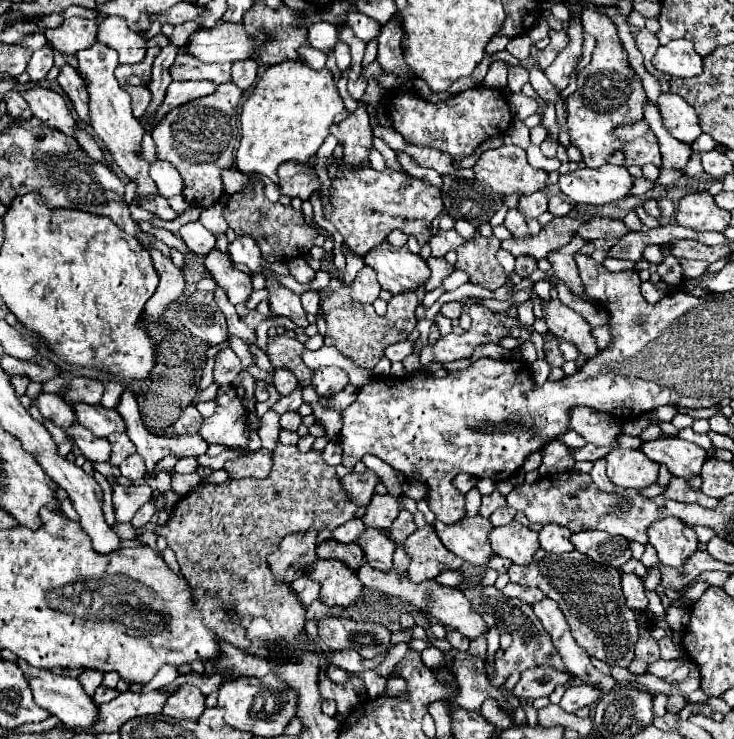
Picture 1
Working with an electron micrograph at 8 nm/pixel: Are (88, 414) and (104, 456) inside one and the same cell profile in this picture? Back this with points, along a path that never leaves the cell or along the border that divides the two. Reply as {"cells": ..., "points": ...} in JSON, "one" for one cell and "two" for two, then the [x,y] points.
{"cells":"two","points":[[77,424],[80,424],[83,428],[90,430],[91,434],[96,435],[96,437],[108,438]]}

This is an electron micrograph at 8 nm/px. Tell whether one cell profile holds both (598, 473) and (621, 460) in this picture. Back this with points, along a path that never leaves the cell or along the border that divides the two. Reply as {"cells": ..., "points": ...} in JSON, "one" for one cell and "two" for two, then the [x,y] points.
{"cells":"two","points":[[604,458],[605,462],[607,463],[606,467],[608,477],[610,478],[610,481],[612,483],[615,483],[619,488]]}

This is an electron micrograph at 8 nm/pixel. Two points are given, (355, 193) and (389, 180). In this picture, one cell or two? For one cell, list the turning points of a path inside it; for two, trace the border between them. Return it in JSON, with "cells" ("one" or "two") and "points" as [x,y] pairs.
{"cells":"one","points":[[372,188]]}

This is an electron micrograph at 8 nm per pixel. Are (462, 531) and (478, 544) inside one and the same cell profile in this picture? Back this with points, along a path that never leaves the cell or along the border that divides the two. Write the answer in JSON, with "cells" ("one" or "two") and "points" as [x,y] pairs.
{"cells":"one","points":[[469,540]]}

